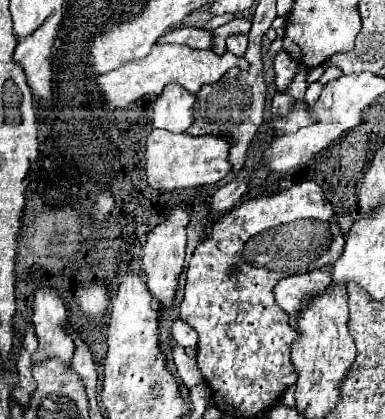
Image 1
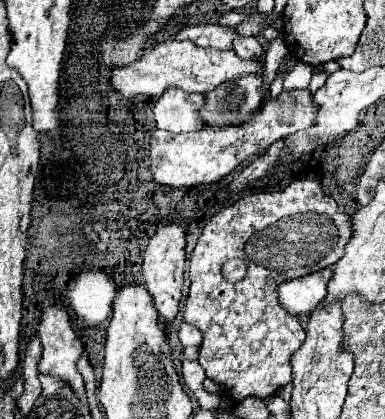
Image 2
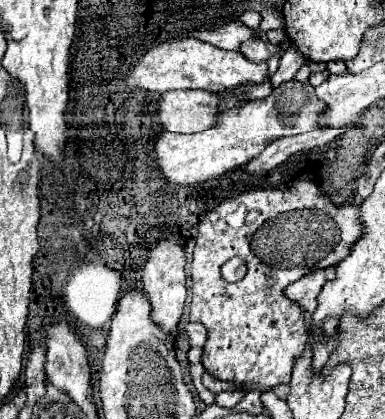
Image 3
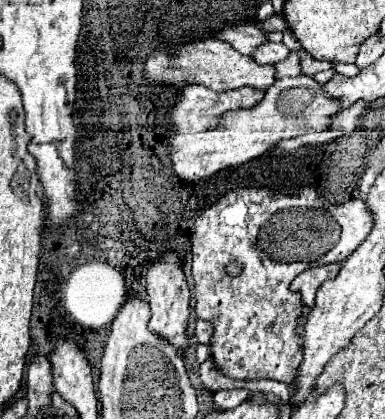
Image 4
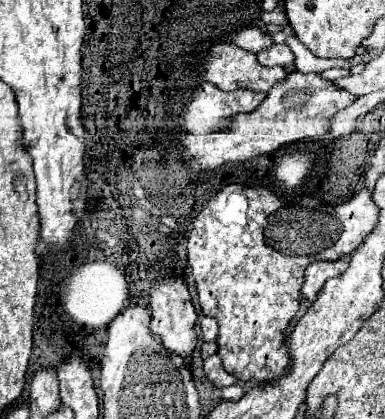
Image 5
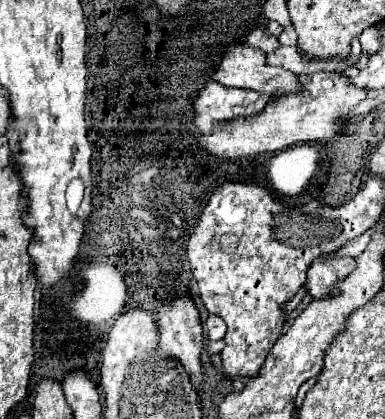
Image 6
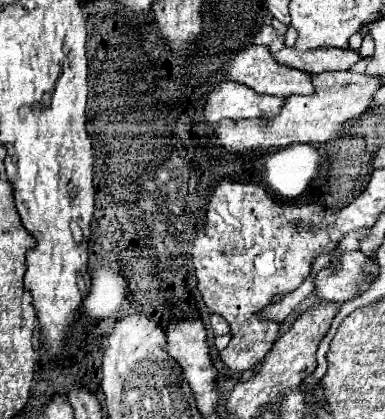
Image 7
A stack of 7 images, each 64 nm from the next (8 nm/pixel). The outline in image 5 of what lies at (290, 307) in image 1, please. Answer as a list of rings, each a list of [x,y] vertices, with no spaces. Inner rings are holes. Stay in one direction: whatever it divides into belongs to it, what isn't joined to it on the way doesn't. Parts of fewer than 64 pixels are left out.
[[[336,260],[336,262],[312,262],[306,270],[304,270],[304,298],[314,302],[318,290],[324,286],[324,282],[332,276],[340,276],[344,272],[344,268],[348,268],[348,260]]]

